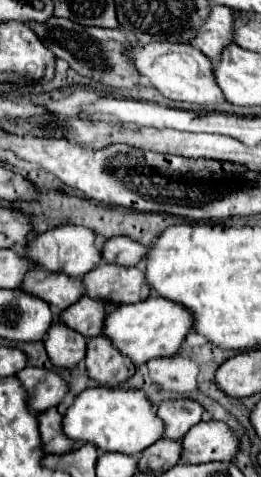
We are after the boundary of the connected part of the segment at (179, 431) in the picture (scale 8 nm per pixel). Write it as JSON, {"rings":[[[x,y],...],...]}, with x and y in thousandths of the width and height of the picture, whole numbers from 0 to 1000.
{"rings":[[[667,836],[667,841],[621,841],[605,853],[605,870],[621,874],[636,904],[628,916],[644,920],[697,920],[728,895],[759,891],[782,874],[789,857],[759,841],[736,836]]]}

